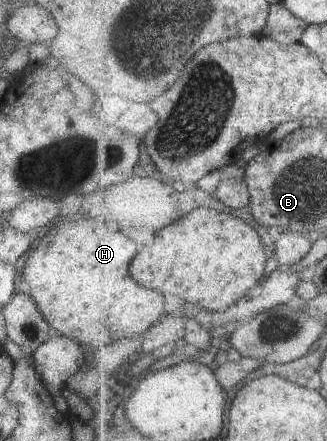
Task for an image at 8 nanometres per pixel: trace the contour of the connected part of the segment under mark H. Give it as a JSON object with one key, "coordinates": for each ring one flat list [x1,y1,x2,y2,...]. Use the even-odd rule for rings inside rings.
{"coordinates":[[87,211,87,221,57,225,57,233,45,235,40,243,25,259,23,284,28,286,27,295,33,299,37,309,51,329,73,339,86,351,109,346,119,339,129,339,135,335,146,335,162,319,165,313,165,297,147,291,133,281,129,275,129,265,137,255,137,245,127,239,123,231,111,231,108,220,102,212]]}

